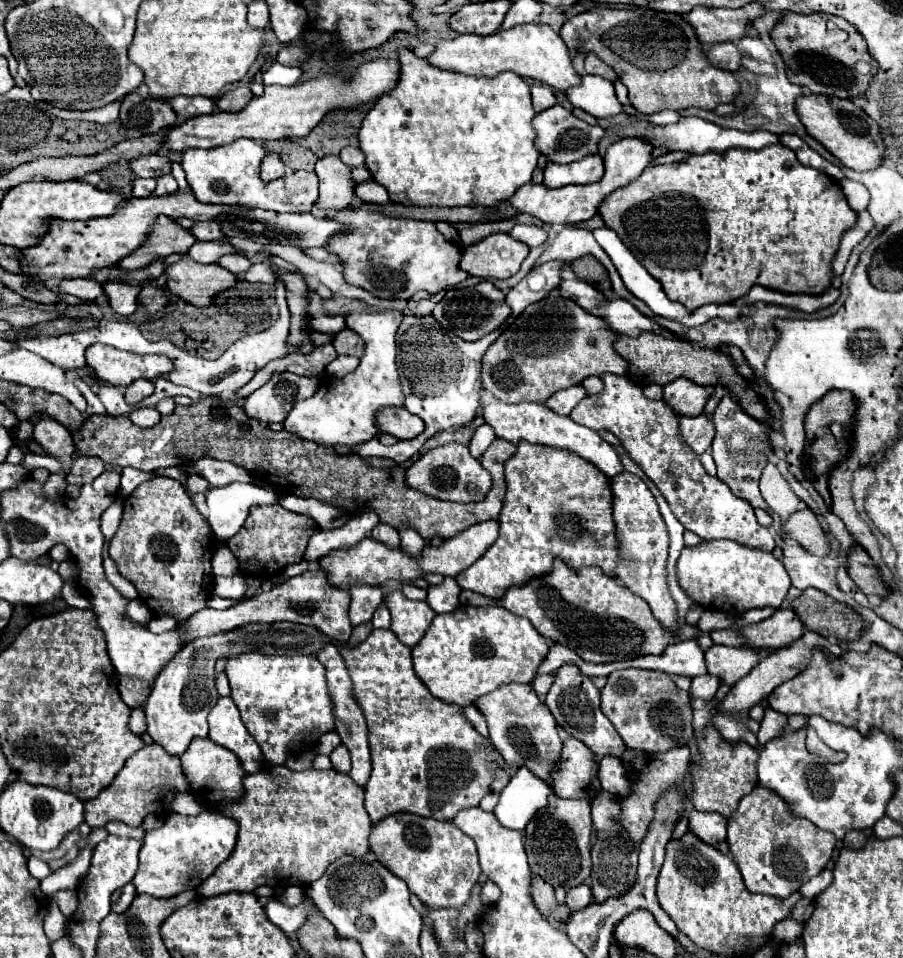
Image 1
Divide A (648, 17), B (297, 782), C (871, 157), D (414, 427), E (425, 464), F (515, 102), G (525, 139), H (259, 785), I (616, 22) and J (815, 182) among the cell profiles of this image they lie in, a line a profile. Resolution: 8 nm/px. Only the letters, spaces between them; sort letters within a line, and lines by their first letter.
A I
B H
C
D
E
F G
J

